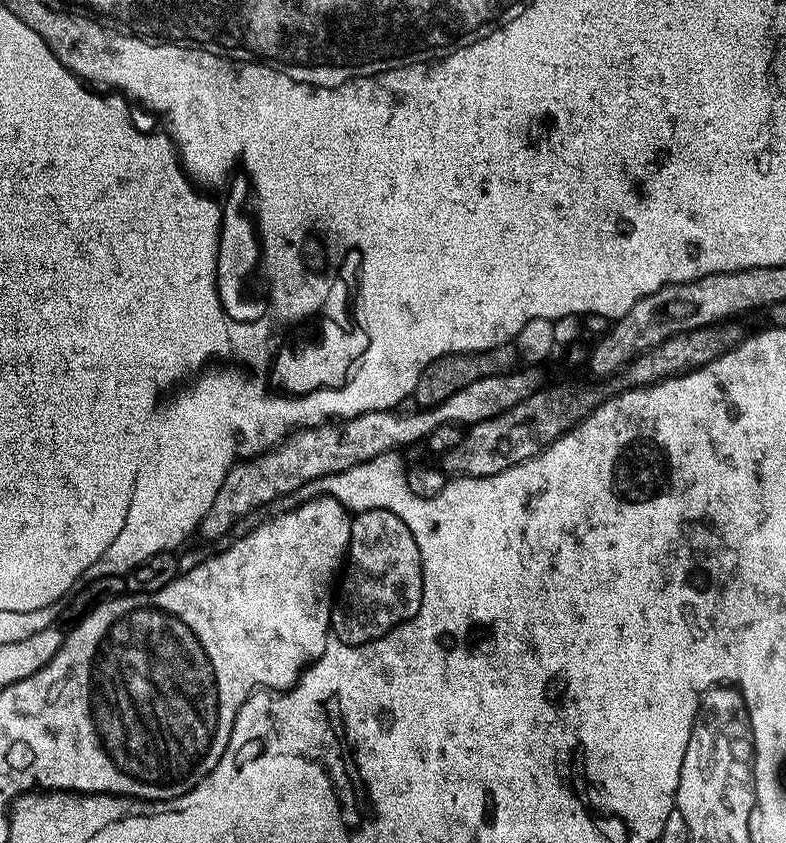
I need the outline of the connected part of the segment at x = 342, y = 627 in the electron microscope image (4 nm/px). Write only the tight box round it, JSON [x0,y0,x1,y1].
[330,508,422,644]

